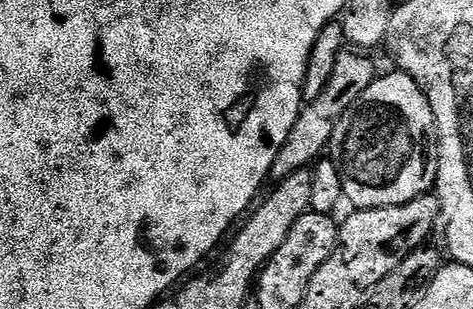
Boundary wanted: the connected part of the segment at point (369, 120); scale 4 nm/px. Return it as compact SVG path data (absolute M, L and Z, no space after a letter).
M397 69L391 75L379 74L364 93L340 117L334 130L334 139L342 142L336 154L338 172L342 178L342 194L354 209L403 207L416 197L433 192L438 181L438 126L428 97L411 75Z

